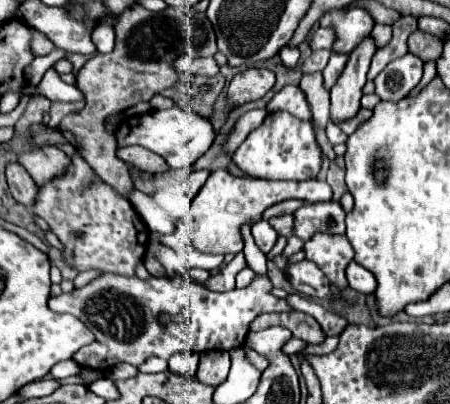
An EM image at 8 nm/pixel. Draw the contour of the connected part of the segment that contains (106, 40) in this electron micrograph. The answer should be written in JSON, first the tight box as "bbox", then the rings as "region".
{"bbox":[93,24,115,52],"region":[[[99,24],[93,30],[93,42],[97,46],[99,52],[111,52],[113,44],[115,44],[115,32],[111,24]]]}

